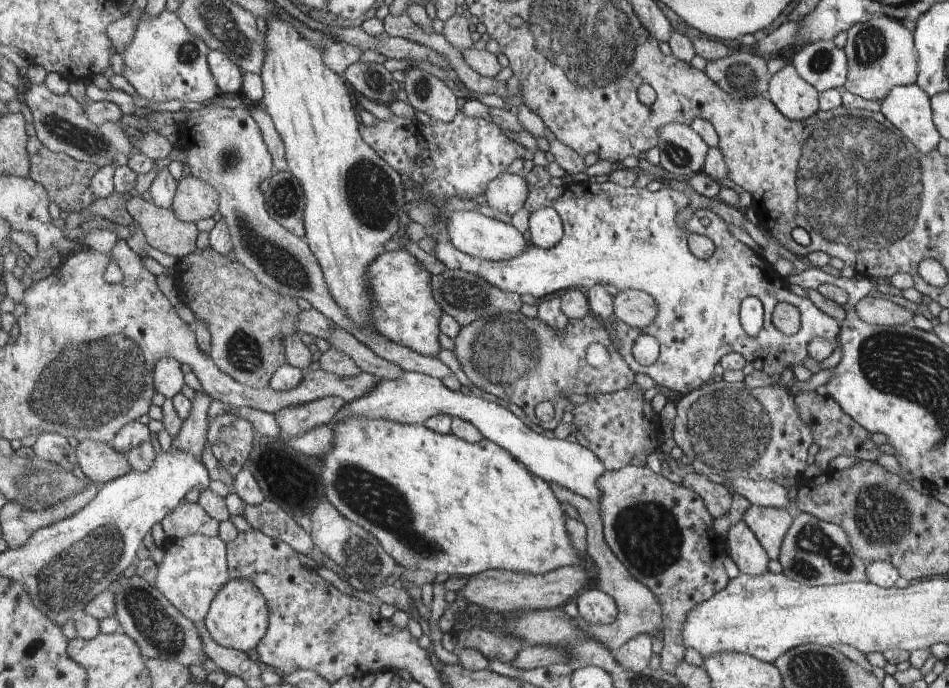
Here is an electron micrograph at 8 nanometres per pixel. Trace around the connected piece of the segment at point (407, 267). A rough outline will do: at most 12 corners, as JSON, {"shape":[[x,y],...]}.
{"shape":[[406,249],[370,264],[375,330],[438,358],[442,309]]}

